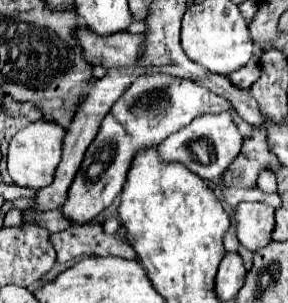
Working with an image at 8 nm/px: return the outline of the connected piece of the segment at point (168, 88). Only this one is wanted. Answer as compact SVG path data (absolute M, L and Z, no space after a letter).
M153 73L137 77L133 85L115 101L111 111L105 115L95 139L87 147L85 159L69 187L67 201L61 211L73 223L87 223L99 215L113 199L121 193L129 165L137 153L157 147L165 137L189 125L197 115L227 111L231 103L215 95L213 91L199 87L195 81L185 81L181 77L165 77L165 73Z

